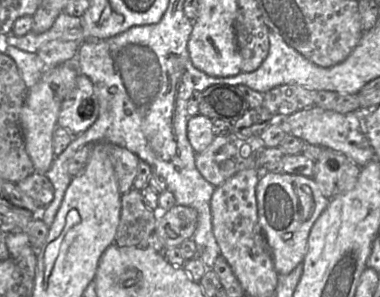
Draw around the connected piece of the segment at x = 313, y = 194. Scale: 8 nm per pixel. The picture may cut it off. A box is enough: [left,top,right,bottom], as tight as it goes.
[256,171,330,275]

